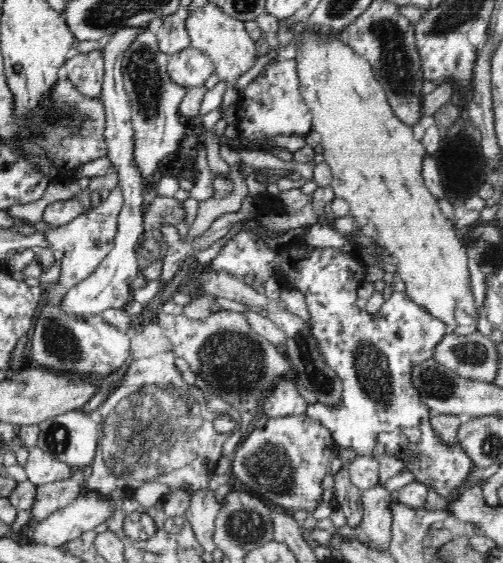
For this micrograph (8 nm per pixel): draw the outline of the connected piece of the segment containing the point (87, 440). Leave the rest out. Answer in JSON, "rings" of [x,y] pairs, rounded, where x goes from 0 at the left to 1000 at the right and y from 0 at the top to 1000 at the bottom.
{"rings":[[[141,728],[105,742],[91,742],[76,753],[76,758],[80,766],[72,792],[89,806],[133,822],[149,835],[161,835],[183,822],[195,794],[199,764],[179,737],[169,735],[163,728]]]}

